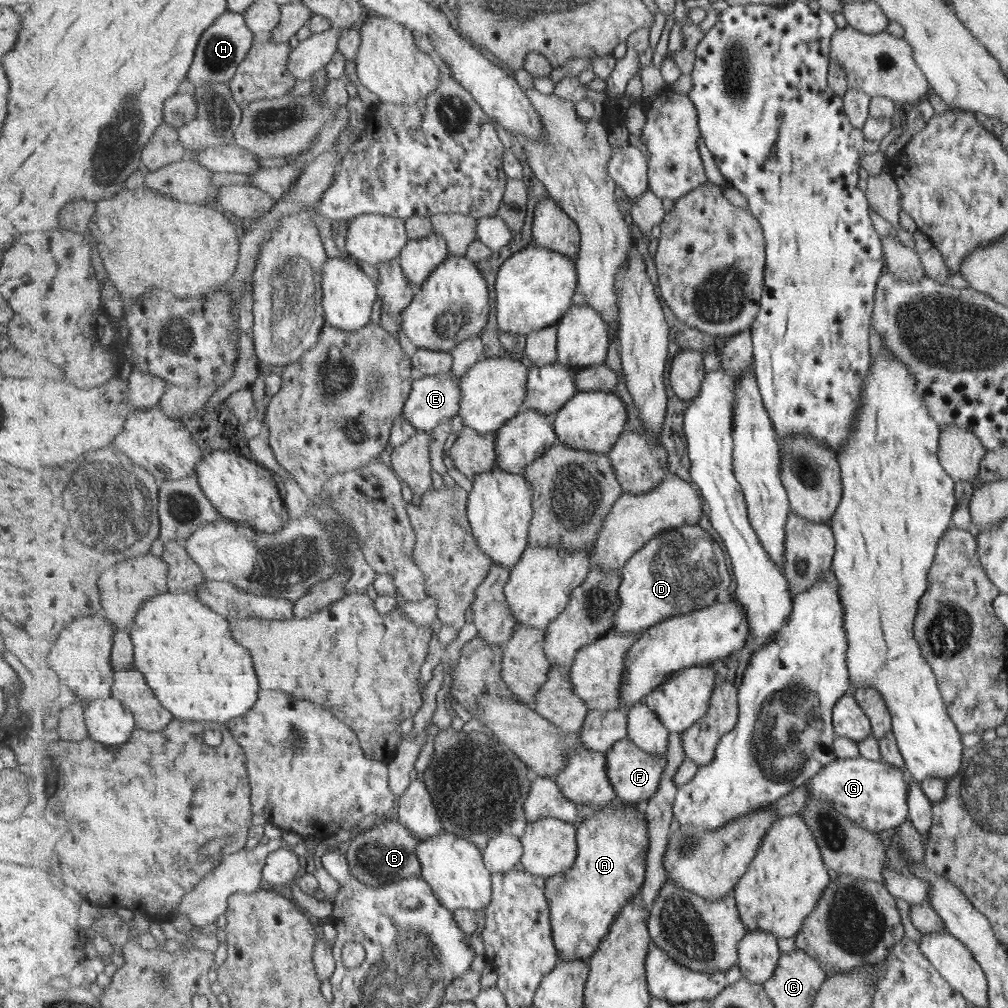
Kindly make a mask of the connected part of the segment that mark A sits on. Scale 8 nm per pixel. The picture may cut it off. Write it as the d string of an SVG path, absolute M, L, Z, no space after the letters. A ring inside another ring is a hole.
M619 802L619 806L607 806L605 810L591 816L578 826L577 845L579 854L572 869L545 879L543 889L551 910L549 922L553 925L553 939L556 940L560 960L583 959L590 962L591 956L610 933L611 926L621 910L629 902L634 901L633 898L640 894L645 885L650 839L649 822L643 812L643 805L627 806Z

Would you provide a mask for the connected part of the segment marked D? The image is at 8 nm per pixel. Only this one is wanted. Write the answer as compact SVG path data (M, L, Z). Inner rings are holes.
M683 525L661 532L638 550L621 569L623 582L619 590L622 606L615 614L615 628L625 633L642 634L657 623L674 617L702 610L717 603L717 596L729 586L733 586L733 562L729 562L729 552L721 546L713 534L707 533L699 525Z

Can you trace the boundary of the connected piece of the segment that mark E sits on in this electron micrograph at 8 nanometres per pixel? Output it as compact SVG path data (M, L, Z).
M453 370L447 374L415 380L412 388L402 414L419 431L431 432L443 420L459 415L462 409L460 379Z

